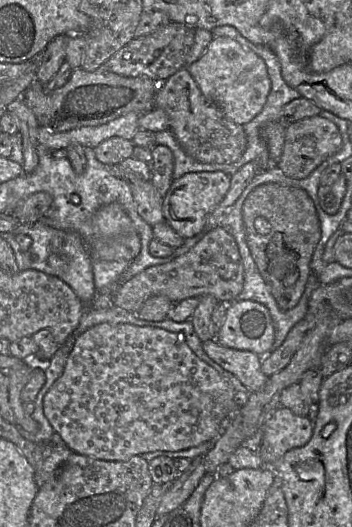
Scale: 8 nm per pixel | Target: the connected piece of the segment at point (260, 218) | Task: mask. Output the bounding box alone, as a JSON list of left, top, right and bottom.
[243,183,321,309]

